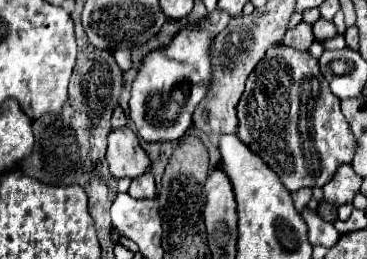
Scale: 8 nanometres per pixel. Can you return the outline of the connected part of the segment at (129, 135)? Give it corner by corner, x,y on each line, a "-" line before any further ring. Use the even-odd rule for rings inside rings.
122,127
110,131
108,135
108,151
106,161
110,165
110,173
116,181
128,177
136,179
150,171
150,159
140,147
140,139
134,135
130,127

